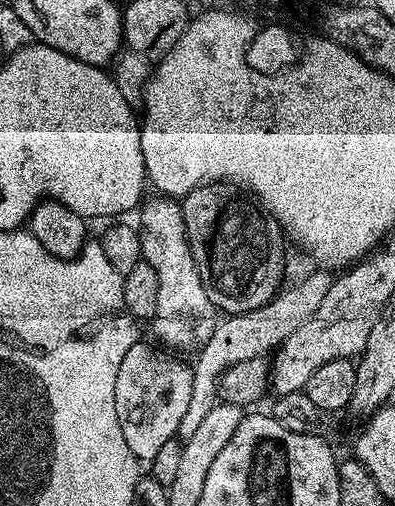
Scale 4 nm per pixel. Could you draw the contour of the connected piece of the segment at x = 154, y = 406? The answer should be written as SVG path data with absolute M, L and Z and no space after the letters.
M138 340L131 348L127 348L127 356L123 356L123 364L119 364L119 376L115 380L115 404L119 428L123 428L123 440L127 440L127 448L131 448L133 455L145 464L152 463L155 455L159 453L159 448L163 448L167 440L175 437L183 415L187 412L187 404L191 401L193 387L192 369L177 359L180 357L153 346L148 346L145 340Z

